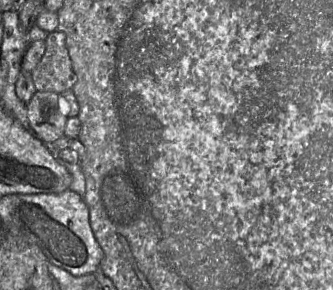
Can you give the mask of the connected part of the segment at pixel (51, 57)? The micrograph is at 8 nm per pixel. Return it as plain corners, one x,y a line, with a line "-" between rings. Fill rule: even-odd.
56,30
48,33
45,39
45,52
31,76
37,91
61,94
73,88
76,76
64,32

